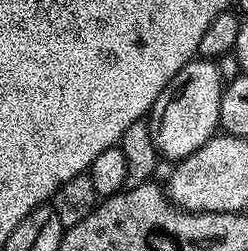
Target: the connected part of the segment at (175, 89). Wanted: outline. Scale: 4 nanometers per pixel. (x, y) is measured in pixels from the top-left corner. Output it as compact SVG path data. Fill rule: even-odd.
M196 58L181 69L161 90L161 94L155 99L155 104L149 113L149 125L152 140L160 157L172 162L184 160L189 154L201 150L205 142L209 142L211 137L216 135L219 128L219 115L221 114L221 94L225 87L223 75L219 73L218 63L211 58Z

